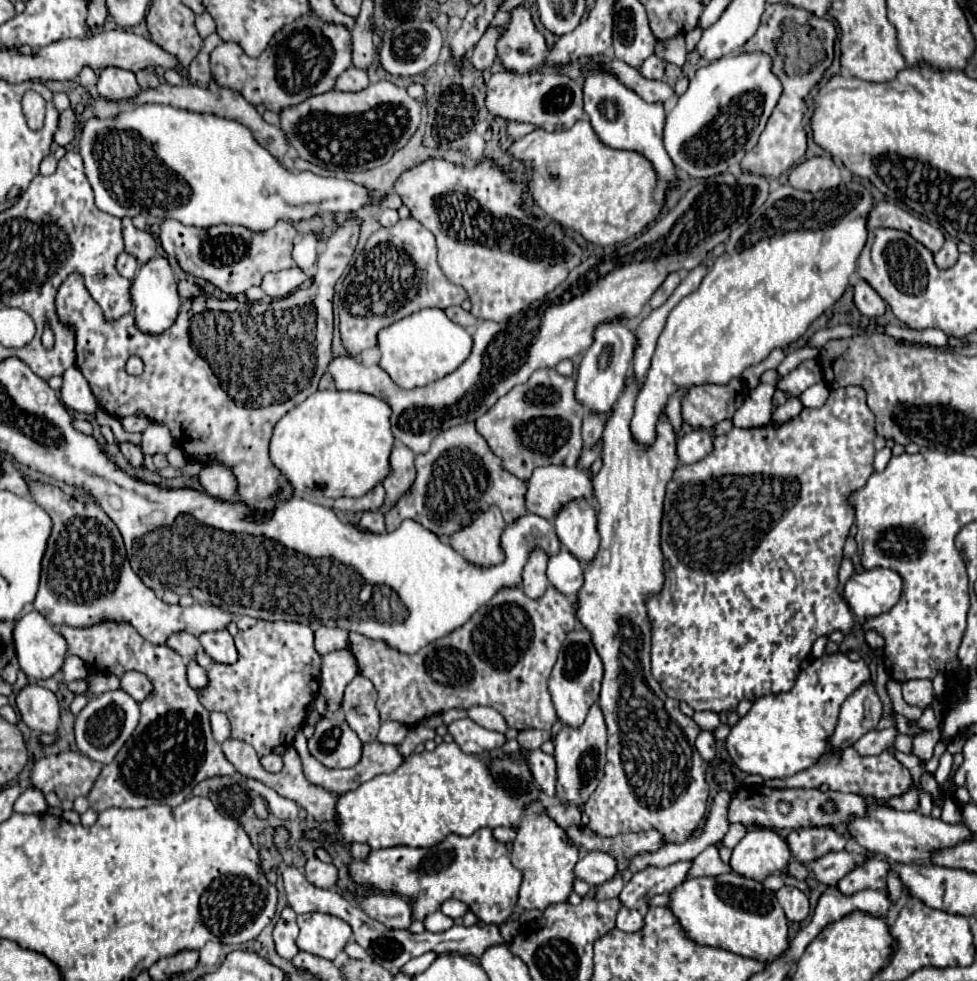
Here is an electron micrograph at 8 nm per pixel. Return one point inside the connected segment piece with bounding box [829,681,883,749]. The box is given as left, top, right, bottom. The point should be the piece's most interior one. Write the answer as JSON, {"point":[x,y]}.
{"point":[860,714]}

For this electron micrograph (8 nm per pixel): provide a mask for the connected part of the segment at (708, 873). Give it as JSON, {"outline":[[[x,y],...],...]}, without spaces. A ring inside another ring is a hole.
{"outline":[[[711,845],[691,861],[691,873],[687,873],[687,879],[717,877],[717,875],[729,873],[729,871],[731,871],[729,865],[723,865],[723,861],[719,857],[719,849]]]}

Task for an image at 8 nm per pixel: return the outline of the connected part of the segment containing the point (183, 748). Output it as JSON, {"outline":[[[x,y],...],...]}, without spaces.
{"outline":[[[105,621],[87,629],[61,625],[59,633],[67,641],[67,653],[81,657],[87,665],[115,669],[117,677],[133,669],[145,673],[153,681],[153,691],[139,703],[141,719],[135,733],[127,739],[127,745],[123,745],[115,761],[103,767],[91,793],[87,795],[95,813],[111,807],[175,807],[183,803],[191,789],[203,779],[239,773],[225,759],[221,745],[215,743],[209,725],[209,711],[199,703],[195,689],[189,687],[185,675],[187,663],[179,653],[167,645],[155,647],[147,643],[127,623]]]}

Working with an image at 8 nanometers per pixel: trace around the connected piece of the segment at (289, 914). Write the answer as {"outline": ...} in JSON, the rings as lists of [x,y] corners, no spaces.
{"outline":[[[285,907],[279,921],[275,923],[275,929],[273,929],[275,949],[283,959],[293,959],[299,953],[299,949],[295,945],[295,939],[299,933],[295,917],[297,917],[297,913],[291,907]]]}

